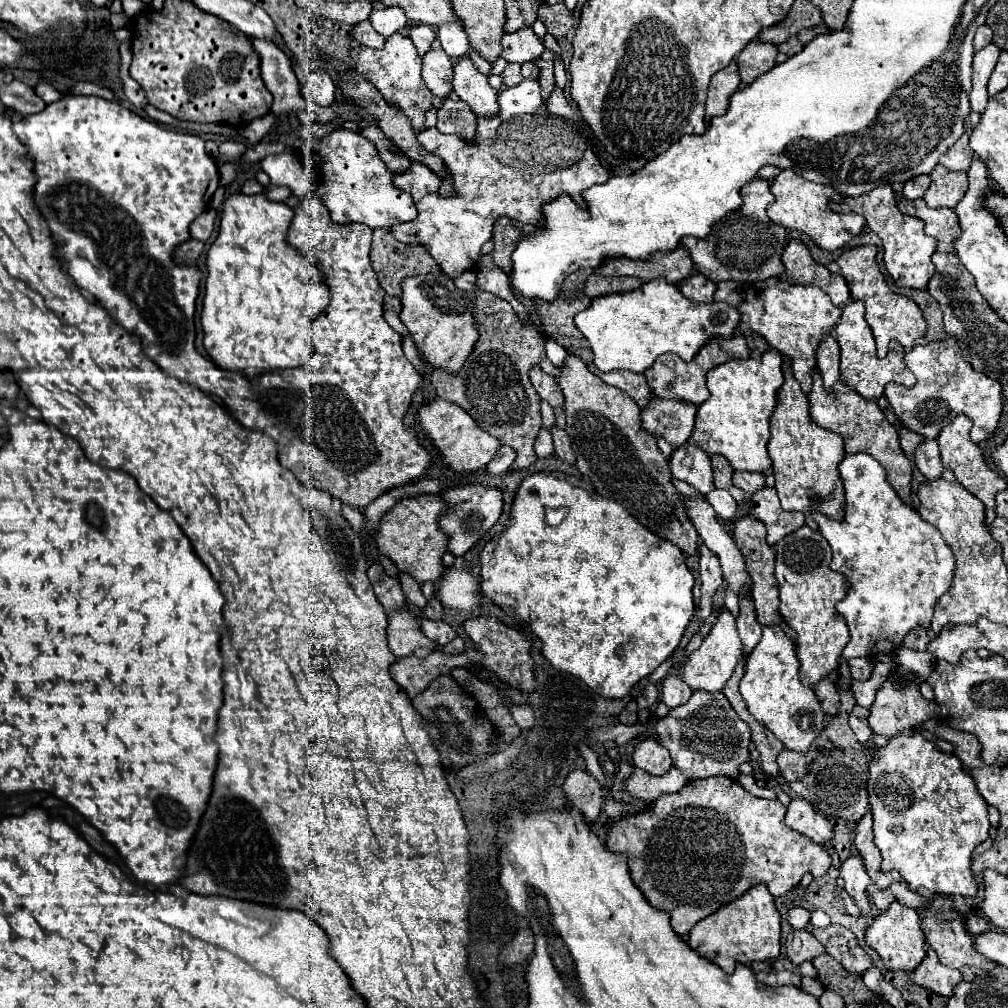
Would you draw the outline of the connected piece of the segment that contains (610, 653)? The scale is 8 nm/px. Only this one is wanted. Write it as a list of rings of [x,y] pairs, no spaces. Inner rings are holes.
[[[546,471],[530,474],[528,478],[522,480],[522,484],[516,490],[512,510],[510,510],[510,524],[506,530],[496,534],[480,552],[480,562],[482,562],[482,592],[500,608],[514,612],[518,620],[522,620],[540,640],[542,640],[542,654],[550,664],[562,672],[568,672],[580,680],[584,680],[596,694],[602,694],[606,698],[624,698],[630,688],[640,680],[652,674],[680,644],[680,638],[690,624],[694,616],[694,596],[692,596],[692,586],[694,586],[694,576],[688,570],[684,562],[684,554],[676,544],[670,544],[668,540],[662,540],[660,536],[654,536],[650,530],[646,530],[642,524],[638,524],[622,504],[614,504],[612,500],[606,500],[598,496],[593,485],[582,479],[566,475],[557,471]],[[544,504],[562,504],[568,508],[566,518],[558,526],[548,526],[544,522]]]

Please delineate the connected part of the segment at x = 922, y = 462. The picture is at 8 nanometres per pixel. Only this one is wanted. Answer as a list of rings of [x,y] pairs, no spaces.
[[[924,440],[924,444],[918,446],[914,452],[914,462],[916,462],[918,470],[926,476],[926,480],[940,478],[944,472],[936,440]]]

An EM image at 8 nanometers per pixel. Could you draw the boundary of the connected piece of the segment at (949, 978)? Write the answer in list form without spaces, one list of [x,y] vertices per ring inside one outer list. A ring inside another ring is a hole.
[[[928,950],[922,964],[908,976],[918,986],[944,998],[950,998],[954,994],[954,986],[962,982],[962,974],[956,968],[944,966],[934,950]]]

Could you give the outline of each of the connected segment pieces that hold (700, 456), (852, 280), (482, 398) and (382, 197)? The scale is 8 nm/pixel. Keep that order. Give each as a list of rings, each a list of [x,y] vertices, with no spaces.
[[[686,442],[672,452],[670,472],[674,478],[696,488],[702,496],[708,496],[708,492],[714,490],[710,458],[694,442]]]
[[[864,244],[858,248],[846,250],[840,258],[830,262],[826,268],[830,272],[846,278],[852,300],[862,300],[866,304],[864,316],[866,316],[866,322],[870,324],[872,334],[876,338],[878,358],[884,358],[888,352],[888,342],[892,338],[896,338],[904,348],[912,348],[912,344],[926,334],[926,320],[924,320],[920,308],[912,300],[908,300],[908,298],[904,298],[904,296],[900,296],[888,288],[878,264],[876,264],[876,252],[878,252],[876,246]]]
[[[478,292],[474,318],[480,330],[474,352],[456,376],[444,370],[434,370],[432,386],[440,398],[462,406],[482,430],[498,438],[502,444],[514,448],[516,460],[510,470],[526,470],[536,462],[534,440],[542,428],[540,396],[530,384],[528,370],[540,364],[542,356],[546,354],[546,340],[534,326],[518,320],[516,312],[506,300],[490,292]]]
[[[336,128],[314,146],[314,152],[320,156],[322,170],[322,184],[318,186],[316,196],[322,198],[336,224],[360,222],[374,230],[416,220],[418,210],[412,196],[394,186],[392,172],[378,156],[374,144],[360,132]]]

